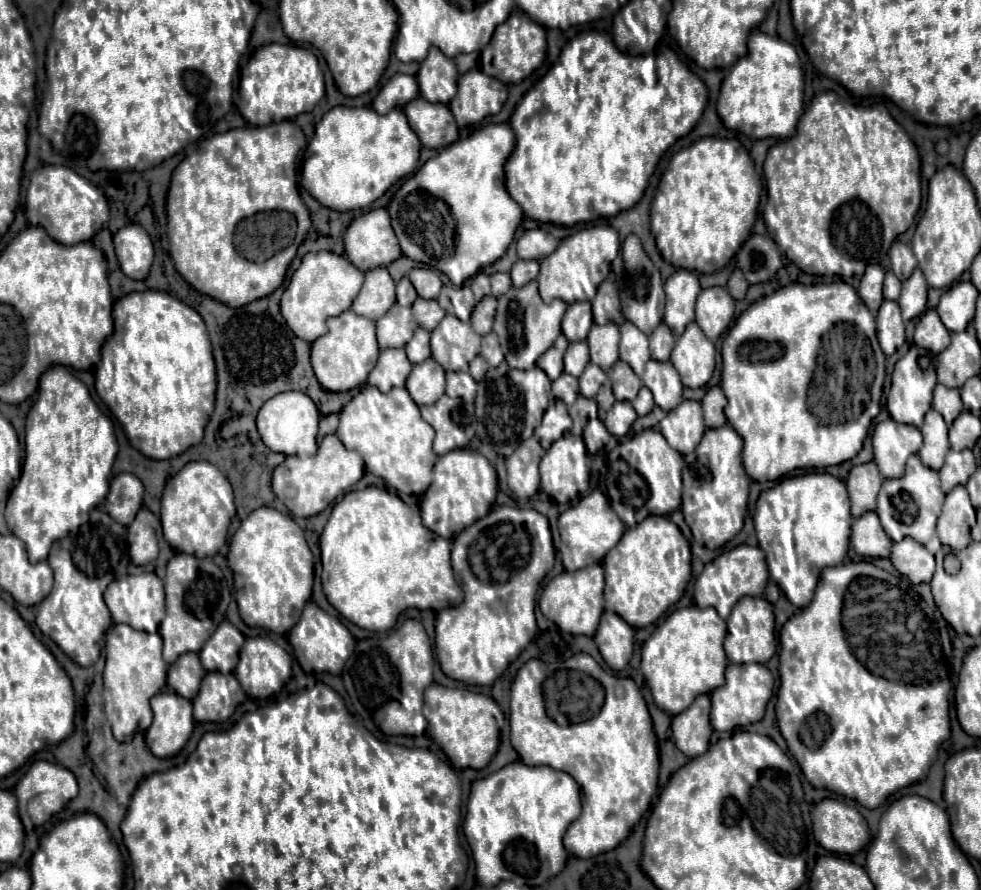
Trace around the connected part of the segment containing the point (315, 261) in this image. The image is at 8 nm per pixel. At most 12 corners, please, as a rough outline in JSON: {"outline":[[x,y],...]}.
{"outline":[[325,250],[305,254],[281,298],[307,342],[349,310],[363,272]]}

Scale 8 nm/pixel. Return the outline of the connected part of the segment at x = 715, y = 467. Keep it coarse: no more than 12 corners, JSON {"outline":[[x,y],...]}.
{"outline":[[707,428],[685,458],[681,512],[711,550],[743,528],[741,436]]}

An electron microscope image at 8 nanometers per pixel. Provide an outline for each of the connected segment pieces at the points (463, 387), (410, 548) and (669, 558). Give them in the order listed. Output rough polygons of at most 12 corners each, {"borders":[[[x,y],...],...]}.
{"borders":[[[447,372],[445,394],[473,402],[477,382],[467,372]],[[367,486],[323,530],[323,592],[385,632],[463,602],[451,540]],[[665,516],[605,556],[605,608],[645,628],[684,594],[689,542]]]}

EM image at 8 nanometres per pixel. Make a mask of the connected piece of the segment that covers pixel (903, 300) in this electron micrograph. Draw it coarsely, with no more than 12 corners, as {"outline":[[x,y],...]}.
{"outline":[[919,268],[897,302],[905,320],[925,312],[927,282]]}

